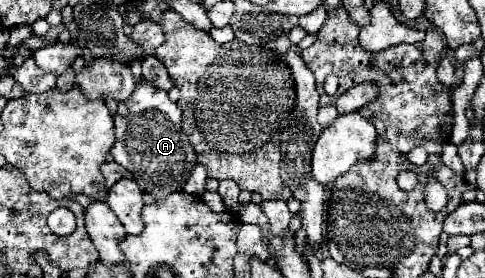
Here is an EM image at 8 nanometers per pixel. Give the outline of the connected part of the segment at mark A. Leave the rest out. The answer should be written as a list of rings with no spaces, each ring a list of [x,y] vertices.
[[[143,81],[127,101],[119,103],[111,155],[119,165],[131,171],[137,185],[155,199],[165,199],[167,195],[181,191],[191,169],[197,165],[195,151],[181,129],[181,109],[167,97],[167,91]]]

